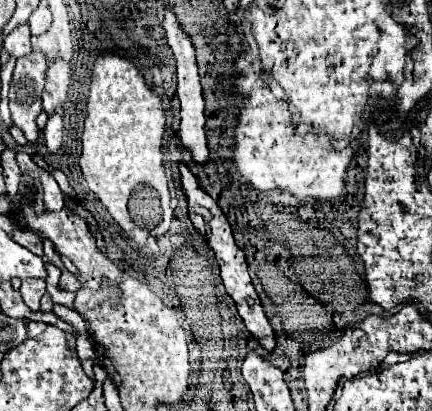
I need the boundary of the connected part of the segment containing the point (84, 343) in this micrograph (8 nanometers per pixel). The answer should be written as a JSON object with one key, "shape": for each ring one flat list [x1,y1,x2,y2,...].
{"shape":[[88,333,78,335,76,351,78,351,78,357,80,357,80,359,86,359,86,357,94,359,94,357,96,357,96,349,94,349,94,343,92,343,92,339,90,339]]}

